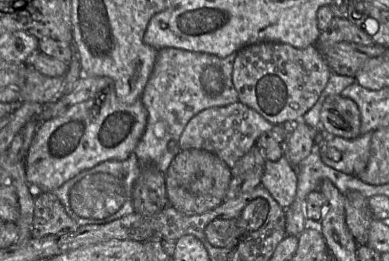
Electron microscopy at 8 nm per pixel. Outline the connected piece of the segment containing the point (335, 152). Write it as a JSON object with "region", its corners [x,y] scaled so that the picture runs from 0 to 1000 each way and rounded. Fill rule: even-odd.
{"region":[[[959,506],[913,533],[838,521],[823,548],[823,602],[846,640],[918,674],[943,636]]]}

